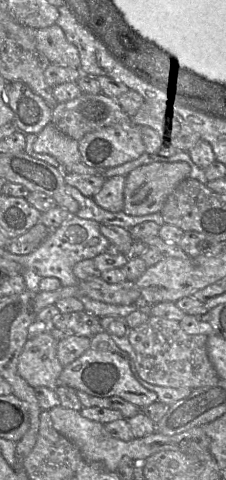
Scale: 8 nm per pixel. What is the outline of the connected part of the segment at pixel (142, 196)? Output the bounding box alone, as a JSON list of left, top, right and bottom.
[123,162,192,216]

